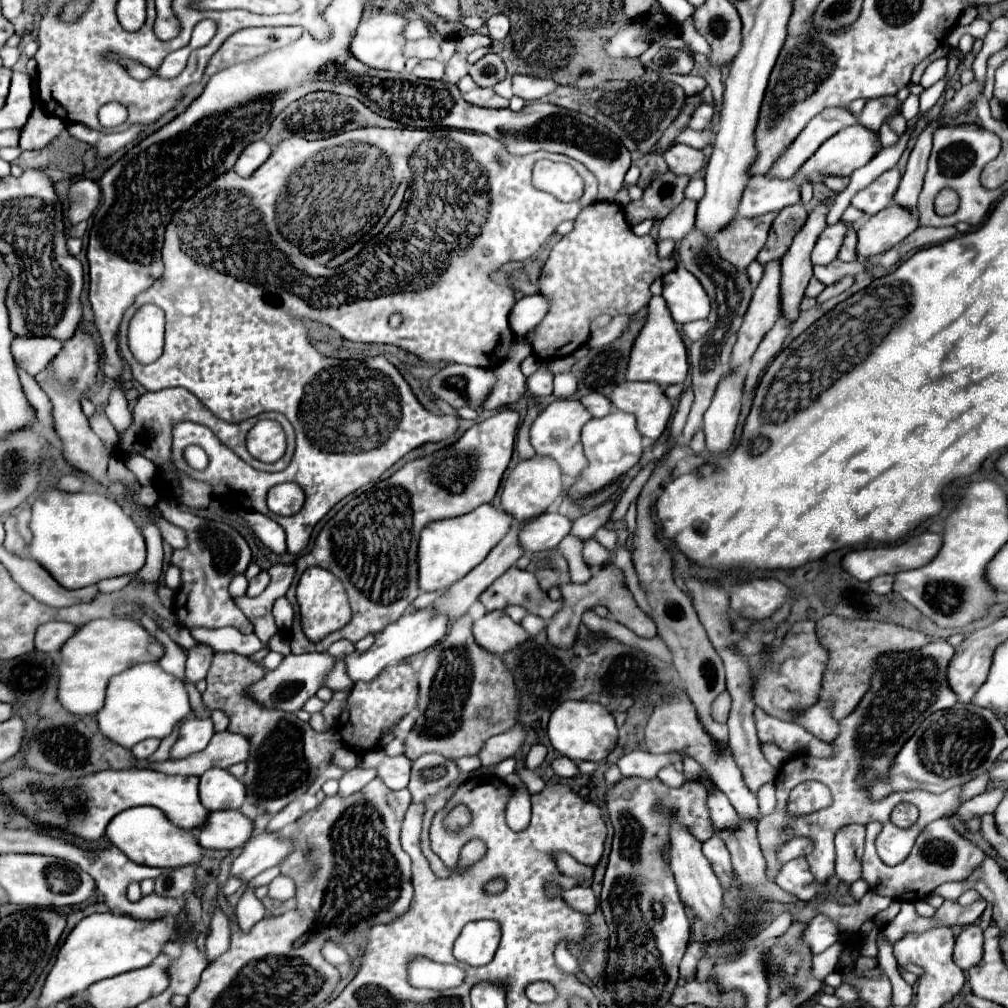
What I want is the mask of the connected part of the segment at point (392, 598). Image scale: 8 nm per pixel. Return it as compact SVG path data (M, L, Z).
M501 409L493 417L468 429L455 445L439 449L425 459L407 463L383 483L377 483L369 491L353 497L333 519L325 523L311 553L307 553L307 561L299 557L295 563L309 563L309 567L319 565L335 573L349 595L353 621L323 641L311 643L301 633L301 625L297 625L299 609L295 609L295 621L287 631L291 653L323 653L339 639L357 643L367 635L381 633L385 625L397 621L407 607L411 607L419 595L417 547L421 529L427 523L459 517L493 501L501 475L513 455L517 425L519 413Z

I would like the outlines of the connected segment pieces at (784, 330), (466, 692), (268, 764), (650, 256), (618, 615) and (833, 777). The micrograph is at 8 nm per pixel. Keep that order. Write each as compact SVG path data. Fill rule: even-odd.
M781 315L781 317L777 319L777 323L767 331L767 335L765 335L763 341L759 343L759 347L757 347L757 351L753 353L753 359L751 359L749 367L747 367L745 393L751 393L751 391L753 391L753 387L757 385L759 375L763 373L763 369L765 369L765 367L773 361L773 357L783 349L783 341L785 341L785 337L789 335L791 325L793 325L793 323L791 323L785 315Z
M469 615L459 617L449 633L429 649L421 675L419 675L419 717L415 721L415 727L405 739L405 757L409 761L419 759L425 753L439 753L447 759L457 761L459 757L477 755L483 743L499 733L509 731L517 723L517 705L519 705L519 693L513 683L513 675L505 667L505 663L497 657L481 649L471 633L473 619Z
M229 653L229 685L207 685L205 693L203 693L203 703L207 709L221 709L227 717L229 717L229 731L231 733L241 733L247 735L251 741L251 755L247 759L247 773L243 777L243 783L247 787L247 799L259 807L265 807L269 813L277 813L283 807L287 807L299 793L305 793L309 789L309 785L315 781L319 765L321 763L331 763L333 753L337 749L343 747L341 737L337 735L337 731L325 731L325 733L317 733L311 729L309 723L301 723L293 713L285 713L285 711L267 711L261 705L257 705L255 701L251 701L249 697L245 697L245 687L255 683L257 679L261 679L261 675L265 675L263 667L251 663L247 657L237 655L237 653Z
M617 203L589 205L575 219L575 229L555 243L539 279L541 293L551 297L551 309L533 329L535 355L539 359L571 355L589 339L589 325L595 317L641 311L651 299L651 281L673 269L675 259L661 261L651 235L633 235Z
M603 567L597 575L593 575L587 583L560 585L561 595L563 595L563 607L547 621L547 637L549 641L559 647L559 649L567 649L571 643L575 643L577 631L579 631L579 623L583 613L595 605L605 605L611 615L615 617L615 621L627 625L631 631L635 631L639 637L655 637L657 629L653 625L653 621L635 605L629 589L623 583L623 571L621 569L611 569L611 567Z
M935 641L935 643L929 643L929 645L915 649L915 651L887 653L887 655L877 657L875 659L875 673L871 679L871 689L867 691L863 701L857 705L857 709L841 721L841 735L831 743L833 755L827 759L817 759L817 757L811 757L805 753L793 755L793 759L779 769L779 775L775 779L777 807L775 807L773 815L761 817L759 827L757 827L761 851L763 851L763 857L767 861L769 879L775 881L777 871L781 871L781 867L783 867L783 863L777 863L777 847L781 843L787 843L787 839L795 839L795 837L811 839L813 851L805 859L807 859L817 883L827 883L827 879L835 873L833 871L833 863L835 863L833 835L843 825L849 825L849 823L867 825L871 821L881 823L883 829L875 841L877 853L885 863L897 865L897 863L903 863L907 859L917 835L921 833L921 829L927 823L943 817L945 813L957 811L959 791L961 791L959 787L953 787L941 795L933 795L933 793L915 789L915 791L907 791L907 793L893 793L881 801L869 799L869 785L873 783L873 779L887 773L893 757L903 747L905 739L909 739L917 731L921 721L931 711L941 711L941 709L953 707L953 703L957 703L957 695L953 695L953 691L945 679L945 669L947 669L953 653L955 653L955 649L947 641ZM809 779L821 781L823 785L827 785L831 789L833 805L827 809L815 811L811 815L789 817L785 813L785 805L787 805L791 789L797 783L803 783ZM903 801L913 803L921 811L915 827L897 829L889 819L893 807L897 803L903 803ZM781 827L789 827L789 831L781 831Z

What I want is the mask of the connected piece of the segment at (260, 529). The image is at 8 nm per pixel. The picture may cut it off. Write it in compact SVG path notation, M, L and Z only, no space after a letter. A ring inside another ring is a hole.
M240 511L238 515L249 525L263 544L277 554L286 552L285 531L273 519L257 512Z

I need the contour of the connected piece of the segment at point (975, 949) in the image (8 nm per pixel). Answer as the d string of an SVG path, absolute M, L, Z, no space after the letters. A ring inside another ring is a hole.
M969 925L959 933L955 941L953 959L963 971L969 971L981 961L981 957L983 957L983 929L979 925Z

